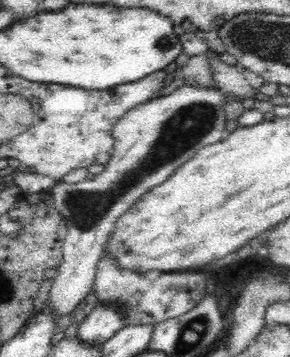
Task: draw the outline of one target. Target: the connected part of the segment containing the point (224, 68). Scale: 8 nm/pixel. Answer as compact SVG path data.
M210 50L206 53L209 56L209 60L211 60L211 74L213 74L215 88L234 99L255 97L255 93L258 90L247 82L239 65L231 66L222 62Z

